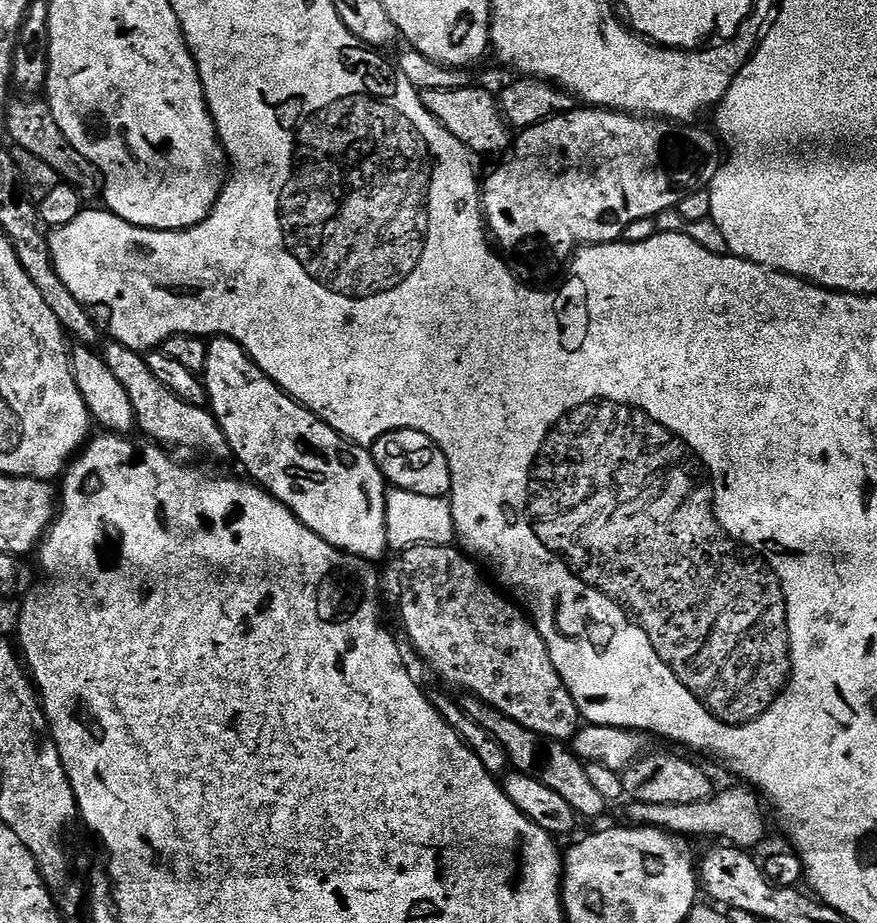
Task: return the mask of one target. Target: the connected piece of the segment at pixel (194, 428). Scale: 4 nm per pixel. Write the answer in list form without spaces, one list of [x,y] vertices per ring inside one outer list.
[[[113,340],[107,343],[105,350],[102,350],[103,360],[130,397],[135,410],[135,425],[139,431],[143,431],[141,433],[145,437],[163,447],[189,448],[192,452],[205,452],[206,455],[217,456],[220,460],[229,459],[226,436],[222,434],[215,416],[207,407],[188,402],[164,386],[148,368],[141,353]]]

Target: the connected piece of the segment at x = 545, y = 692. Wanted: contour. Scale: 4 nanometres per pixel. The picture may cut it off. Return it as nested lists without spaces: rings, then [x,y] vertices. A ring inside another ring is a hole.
[[[419,544],[403,549],[397,556],[400,556],[396,560],[400,618],[413,646],[428,659],[429,666],[445,680],[443,683],[465,688],[465,693],[494,705],[499,712],[536,733],[546,734],[556,740],[571,739],[579,725],[580,715],[572,692],[561,681],[550,658],[548,644],[531,615],[515,599],[505,595],[495,583],[487,584],[484,581],[485,573],[459,547]]]

